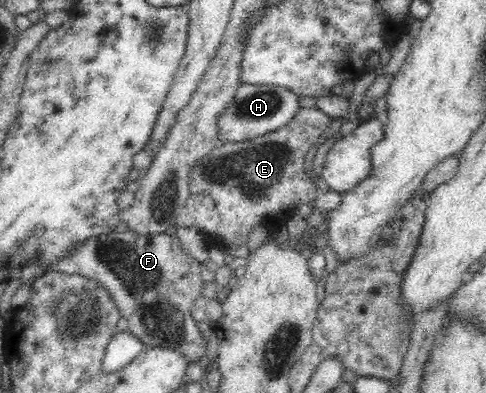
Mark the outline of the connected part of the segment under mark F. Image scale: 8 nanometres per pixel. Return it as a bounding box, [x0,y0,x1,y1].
[40,231,207,364]

